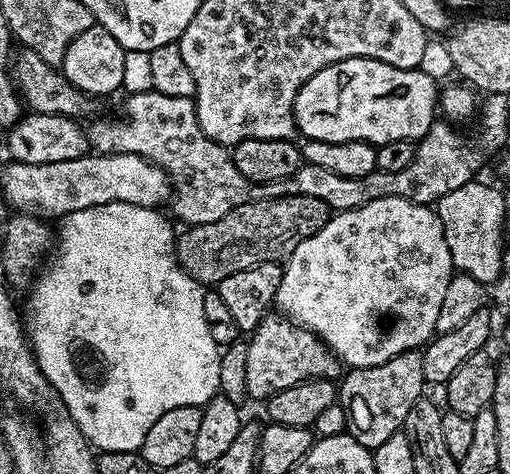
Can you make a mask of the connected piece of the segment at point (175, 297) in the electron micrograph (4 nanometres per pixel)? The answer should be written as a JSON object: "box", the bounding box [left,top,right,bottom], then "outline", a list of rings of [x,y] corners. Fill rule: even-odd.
{"box":[26,202,222,452],"outline":[[[110,202],[71,212],[59,221],[60,232],[58,228],[58,239],[54,244],[56,257],[53,258],[52,265],[45,272],[43,269],[33,279],[30,291],[27,293],[29,296],[26,332],[30,337],[32,351],[36,353],[36,361],[54,386],[56,393],[62,398],[66,410],[74,418],[84,437],[88,439],[89,445],[100,452],[139,452],[150,426],[154,426],[154,422],[158,422],[158,418],[162,418],[166,410],[178,410],[178,406],[200,408],[207,401],[213,400],[220,390],[218,366],[222,348],[215,344],[213,335],[210,334],[210,327],[207,326],[203,309],[205,289],[180,268],[176,259],[177,237],[172,234],[173,221],[167,215],[164,217],[162,213],[163,211],[154,208],[134,206],[130,202]]]}

